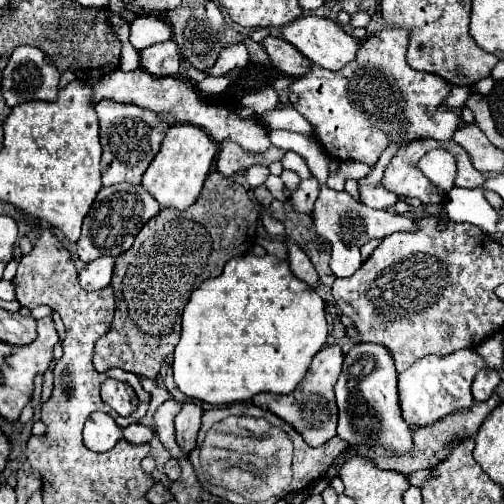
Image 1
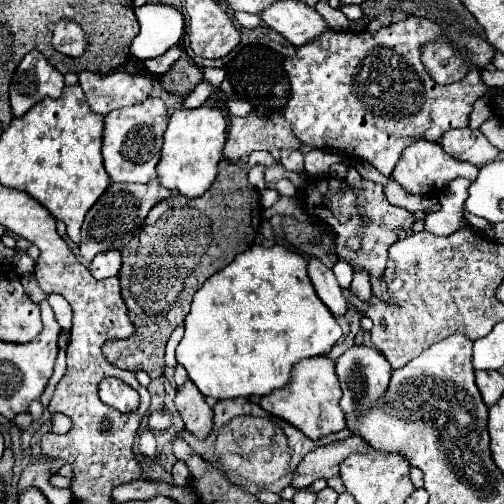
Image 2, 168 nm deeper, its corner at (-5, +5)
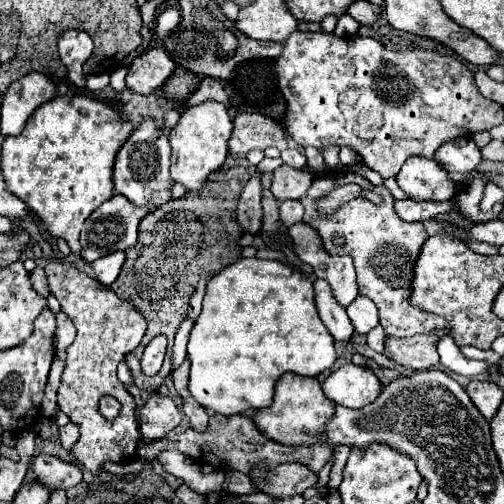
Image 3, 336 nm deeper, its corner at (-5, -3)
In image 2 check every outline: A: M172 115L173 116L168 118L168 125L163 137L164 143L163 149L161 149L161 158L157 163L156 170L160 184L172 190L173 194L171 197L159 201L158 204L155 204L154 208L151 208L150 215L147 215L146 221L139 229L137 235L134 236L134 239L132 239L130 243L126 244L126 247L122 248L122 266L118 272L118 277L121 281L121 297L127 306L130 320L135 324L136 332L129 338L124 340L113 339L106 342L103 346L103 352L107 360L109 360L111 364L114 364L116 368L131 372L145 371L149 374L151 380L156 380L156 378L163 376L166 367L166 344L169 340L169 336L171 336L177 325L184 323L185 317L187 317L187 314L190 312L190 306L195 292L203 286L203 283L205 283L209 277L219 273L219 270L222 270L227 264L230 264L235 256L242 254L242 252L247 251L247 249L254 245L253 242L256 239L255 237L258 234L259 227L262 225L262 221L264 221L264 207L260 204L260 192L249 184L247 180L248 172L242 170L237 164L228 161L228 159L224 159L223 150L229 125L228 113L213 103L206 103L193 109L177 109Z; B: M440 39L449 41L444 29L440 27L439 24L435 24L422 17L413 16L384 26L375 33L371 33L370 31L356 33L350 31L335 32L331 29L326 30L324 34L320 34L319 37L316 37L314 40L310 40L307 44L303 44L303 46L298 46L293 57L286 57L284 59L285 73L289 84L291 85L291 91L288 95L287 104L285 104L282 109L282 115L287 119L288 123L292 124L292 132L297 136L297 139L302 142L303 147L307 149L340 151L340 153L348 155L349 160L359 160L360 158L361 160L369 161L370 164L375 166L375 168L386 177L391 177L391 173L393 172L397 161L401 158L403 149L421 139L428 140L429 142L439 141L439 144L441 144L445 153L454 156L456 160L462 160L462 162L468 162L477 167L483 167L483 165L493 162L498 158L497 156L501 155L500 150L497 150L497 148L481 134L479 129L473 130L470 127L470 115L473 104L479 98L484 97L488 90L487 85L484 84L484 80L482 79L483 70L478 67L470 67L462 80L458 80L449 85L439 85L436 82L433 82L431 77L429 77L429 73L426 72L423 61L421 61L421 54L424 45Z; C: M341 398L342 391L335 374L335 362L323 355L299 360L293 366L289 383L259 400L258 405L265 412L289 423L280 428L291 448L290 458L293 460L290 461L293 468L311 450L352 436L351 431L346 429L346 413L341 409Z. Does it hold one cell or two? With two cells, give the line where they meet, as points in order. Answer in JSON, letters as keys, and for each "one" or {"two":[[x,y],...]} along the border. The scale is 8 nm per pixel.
{"A":{"two":[[223,159],[217,165],[214,179],[201,195],[187,197],[180,193],[173,194]]},"B":{"two":[[469,127],[449,129],[439,141]]},"C":{"two":[[289,424],[314,440],[343,428],[345,429]]}}

